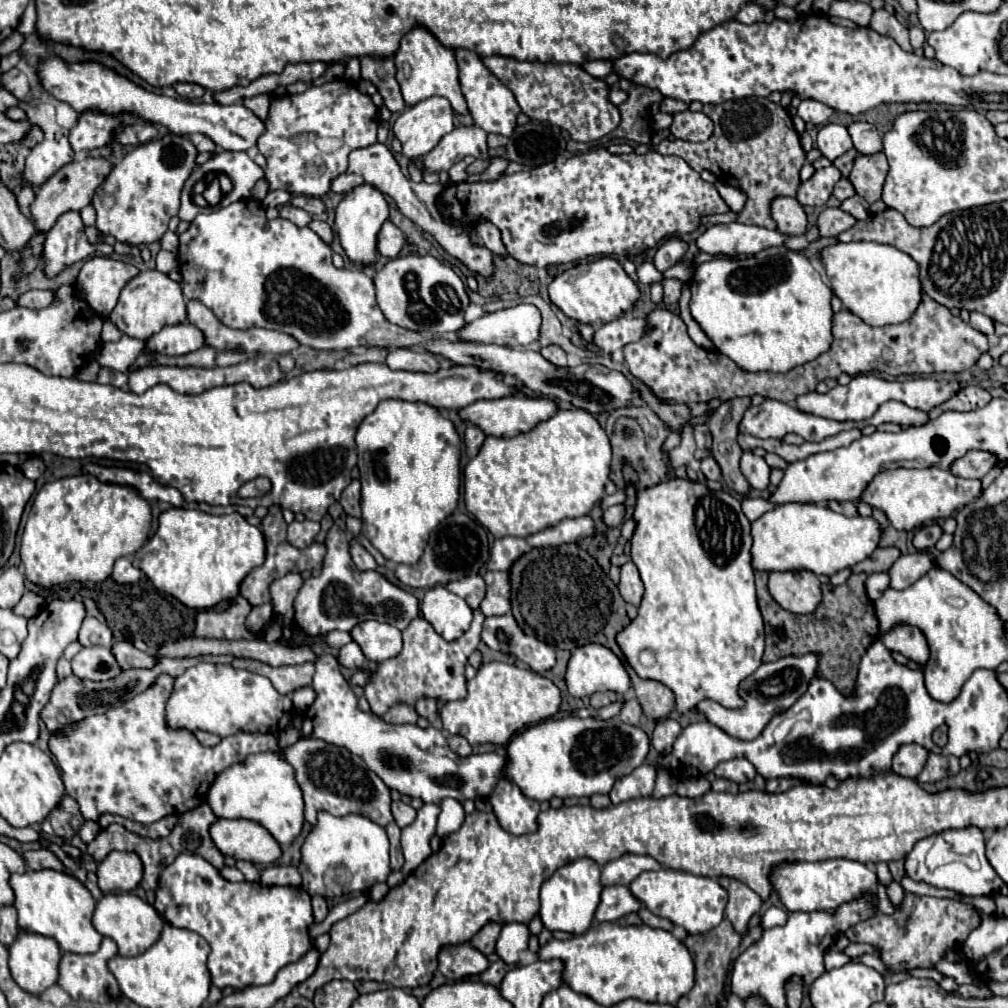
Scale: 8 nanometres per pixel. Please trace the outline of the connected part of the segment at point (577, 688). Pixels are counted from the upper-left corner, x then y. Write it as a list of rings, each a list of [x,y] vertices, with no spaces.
[[[584,645],[576,649],[568,661],[566,685],[572,697],[590,697],[598,691],[614,691],[618,695],[630,689],[630,677],[624,663],[604,645]]]

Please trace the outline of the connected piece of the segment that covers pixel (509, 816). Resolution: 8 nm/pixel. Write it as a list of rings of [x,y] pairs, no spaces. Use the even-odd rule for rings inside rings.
[[[502,779],[494,793],[488,797],[498,817],[498,823],[514,835],[526,835],[536,829],[536,815],[540,811],[540,803],[528,799],[518,785],[508,779]]]

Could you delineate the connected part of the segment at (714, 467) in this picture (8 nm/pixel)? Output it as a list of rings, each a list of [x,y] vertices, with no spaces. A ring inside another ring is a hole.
[[[706,457],[706,459],[702,459],[702,473],[706,475],[706,479],[710,479],[710,481],[720,481],[722,479],[722,475],[720,475],[720,469],[718,469],[718,463],[712,459],[712,457]]]

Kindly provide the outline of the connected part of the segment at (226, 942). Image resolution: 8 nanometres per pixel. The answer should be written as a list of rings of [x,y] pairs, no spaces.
[[[182,853],[176,857],[172,865],[168,865],[160,877],[160,885],[156,889],[154,909],[166,919],[166,923],[190,929],[202,935],[210,945],[207,967],[212,975],[212,983],[220,989],[224,987],[248,987],[248,985],[266,985],[276,973],[300,961],[312,947],[310,925],[314,925],[314,913],[310,905],[310,893],[302,887],[264,887],[260,883],[230,883],[226,881],[214,865],[210,865],[204,857]]]

